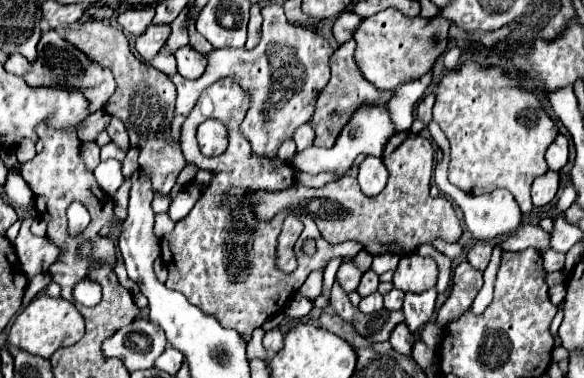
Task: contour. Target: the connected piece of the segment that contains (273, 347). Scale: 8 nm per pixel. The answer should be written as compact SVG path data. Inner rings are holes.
M272 329L264 335L264 349L268 353L268 359L272 359L282 349L282 341L284 341L284 337L282 337L280 329Z

